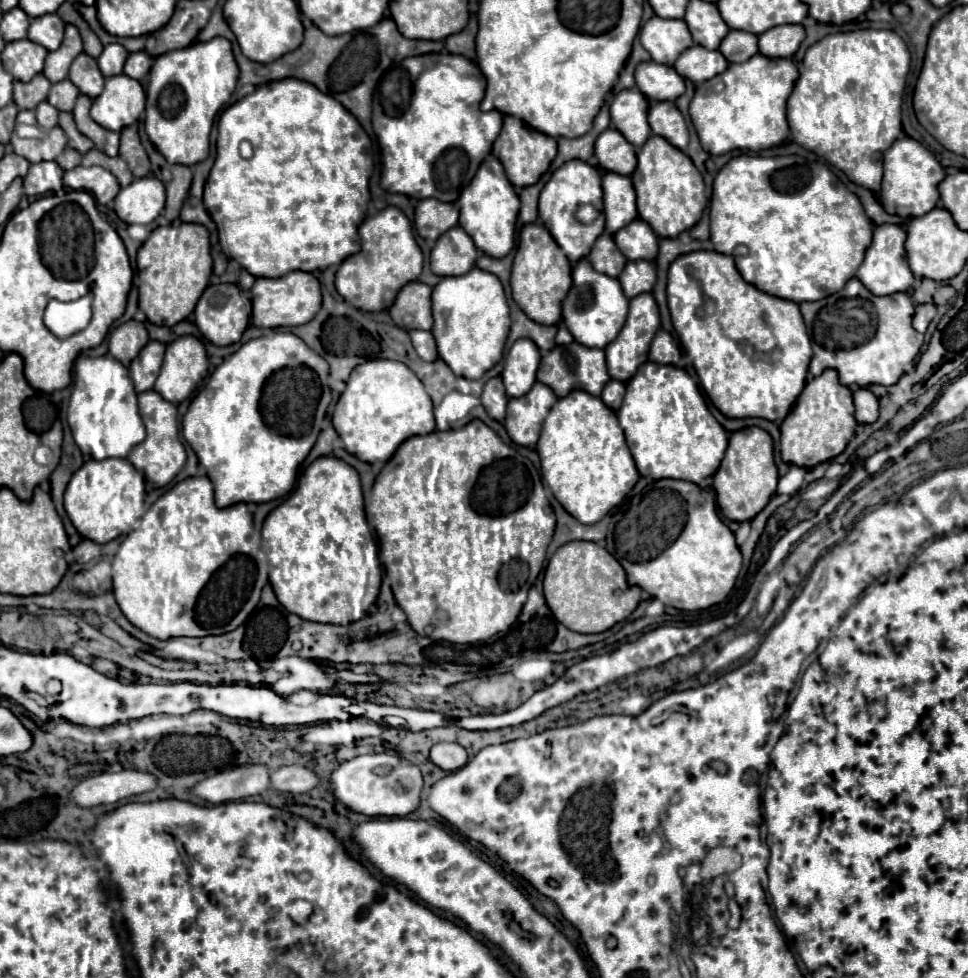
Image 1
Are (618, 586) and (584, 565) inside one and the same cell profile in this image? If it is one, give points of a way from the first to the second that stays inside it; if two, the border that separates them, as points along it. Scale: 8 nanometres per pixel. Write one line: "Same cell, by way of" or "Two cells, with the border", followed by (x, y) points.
Same cell, by way of (601, 581)

